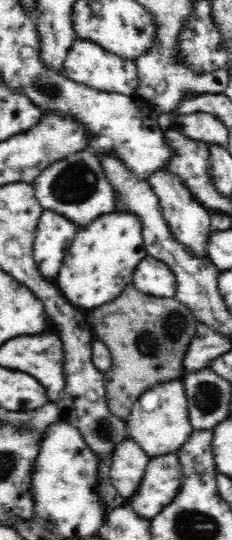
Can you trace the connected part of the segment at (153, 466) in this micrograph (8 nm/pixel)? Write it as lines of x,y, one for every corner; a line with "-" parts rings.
176,453
152,457
147,464
142,483
135,496
126,505
142,518
156,517
172,499
175,499
182,483
179,460

